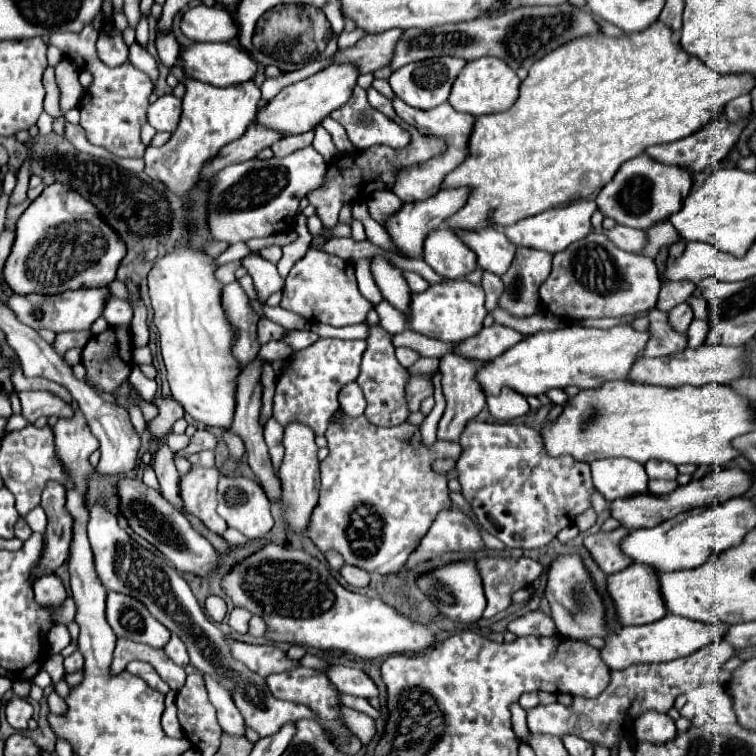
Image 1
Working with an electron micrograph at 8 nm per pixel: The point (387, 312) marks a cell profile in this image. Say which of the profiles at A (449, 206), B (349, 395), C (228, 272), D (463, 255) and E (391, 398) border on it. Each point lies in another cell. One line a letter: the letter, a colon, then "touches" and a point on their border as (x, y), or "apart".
A: apart
B: apart
C: apart
D: apart
E: touches (384, 329)

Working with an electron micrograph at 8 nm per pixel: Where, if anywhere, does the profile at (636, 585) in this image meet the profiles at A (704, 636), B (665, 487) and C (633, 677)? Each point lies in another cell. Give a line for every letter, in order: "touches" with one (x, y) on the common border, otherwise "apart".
A: touches (645, 623)
B: apart
C: apart

